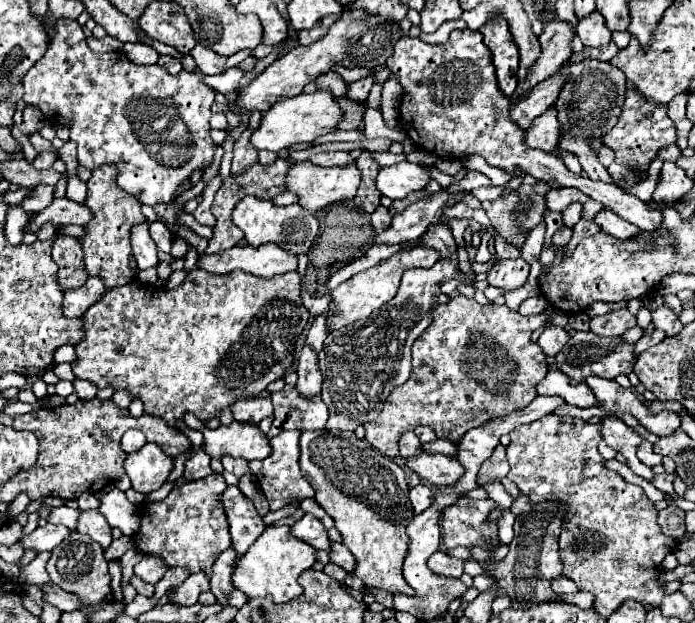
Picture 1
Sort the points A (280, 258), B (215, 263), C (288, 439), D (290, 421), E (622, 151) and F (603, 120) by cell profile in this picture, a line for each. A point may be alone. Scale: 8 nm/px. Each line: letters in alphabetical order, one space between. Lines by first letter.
A B
C
D
E
F

